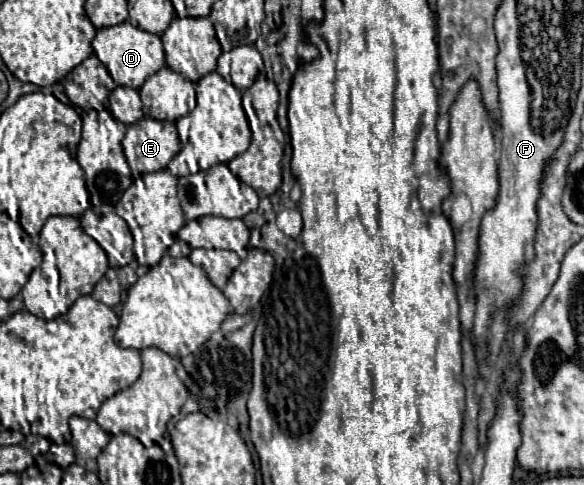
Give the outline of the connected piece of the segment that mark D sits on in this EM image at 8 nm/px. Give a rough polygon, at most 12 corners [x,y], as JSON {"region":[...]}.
{"region":[[130,22],[98,30],[94,54],[138,90],[166,66],[160,36]]}

